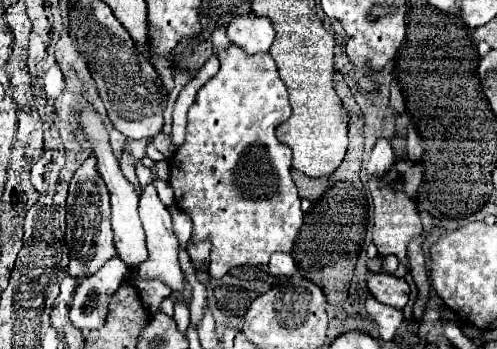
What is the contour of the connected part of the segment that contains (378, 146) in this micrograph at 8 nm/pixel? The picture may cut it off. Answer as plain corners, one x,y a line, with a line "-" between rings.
378,138
374,144
374,150
370,154
370,160
366,164
368,174
382,176
392,164
394,164
394,152
392,152
390,142
386,138

